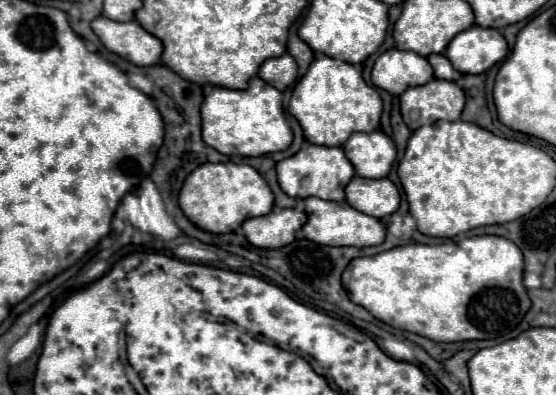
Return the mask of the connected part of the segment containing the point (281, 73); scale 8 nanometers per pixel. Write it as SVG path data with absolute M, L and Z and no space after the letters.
M289 53L267 59L259 69L259 77L265 79L265 83L277 87L279 91L285 91L297 79L297 63Z

